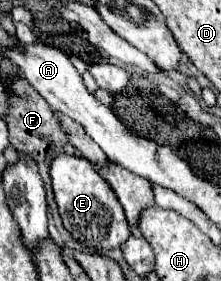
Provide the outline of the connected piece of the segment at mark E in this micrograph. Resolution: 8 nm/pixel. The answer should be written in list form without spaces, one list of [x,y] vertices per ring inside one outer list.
[[[61,153],[51,161],[49,173],[63,225],[79,243],[91,249],[115,249],[129,239],[131,231],[123,207],[119,207],[111,187],[107,187],[105,179],[97,175],[97,169],[87,159]]]

